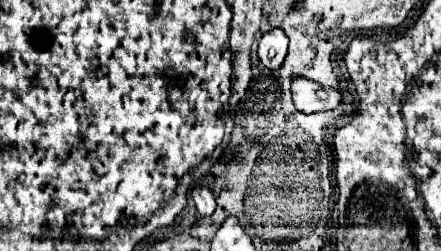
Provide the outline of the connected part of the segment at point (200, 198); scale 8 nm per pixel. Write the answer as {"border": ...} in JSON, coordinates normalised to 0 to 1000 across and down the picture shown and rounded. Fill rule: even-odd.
{"border":[[[442,745],[433,761],[438,777],[438,801],[442,801],[442,825],[447,825],[447,849],[460,857],[460,865],[474,865],[483,841],[488,841],[488,793],[478,777],[478,761],[469,745]]]}

